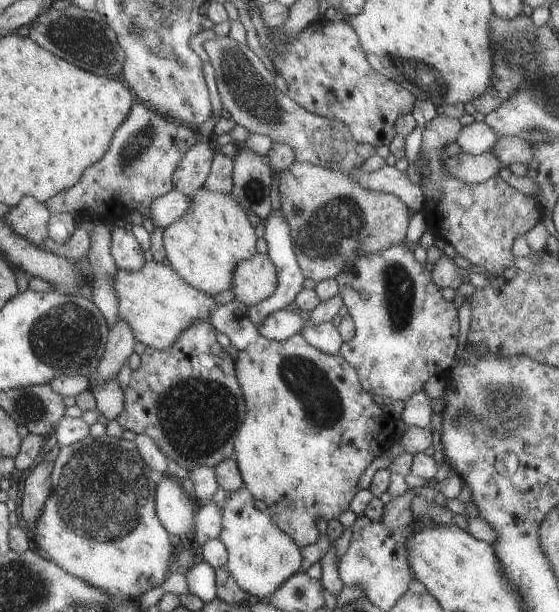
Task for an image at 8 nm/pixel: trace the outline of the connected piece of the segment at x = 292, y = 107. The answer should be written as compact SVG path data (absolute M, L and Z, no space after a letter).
M229 36L213 37L203 44L215 71L216 85L222 106L231 114L236 124L253 135L269 136L272 142L285 142L293 148L297 162L311 162L315 166L349 173L376 155L376 147L357 142L349 126L339 120L329 120L299 106L286 92L275 85L273 74L261 58L247 44L239 44Z

